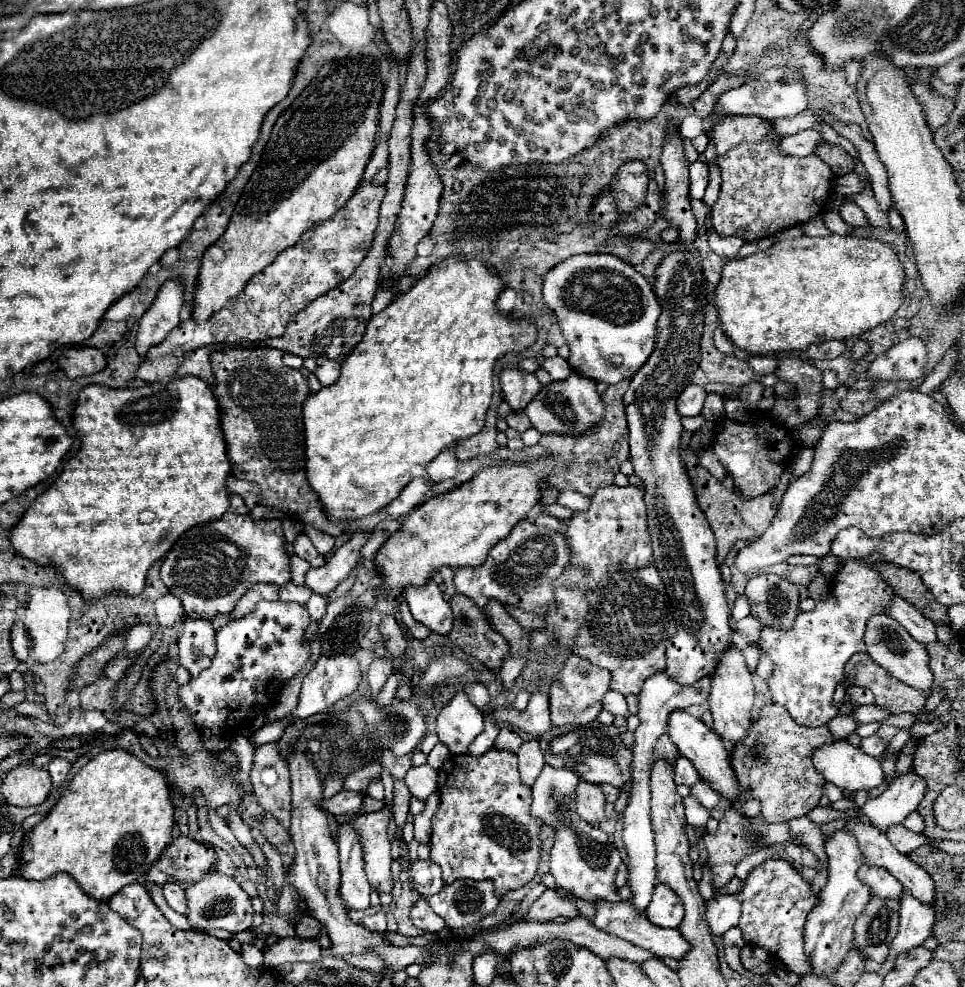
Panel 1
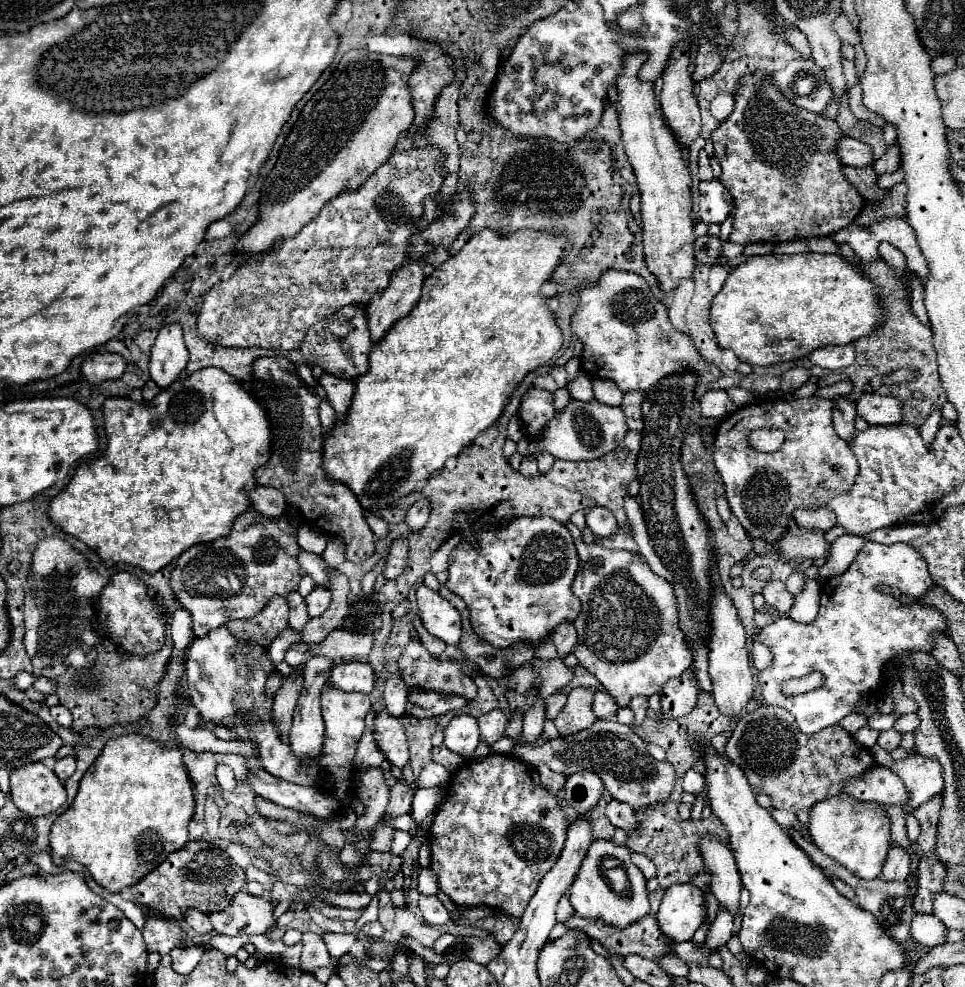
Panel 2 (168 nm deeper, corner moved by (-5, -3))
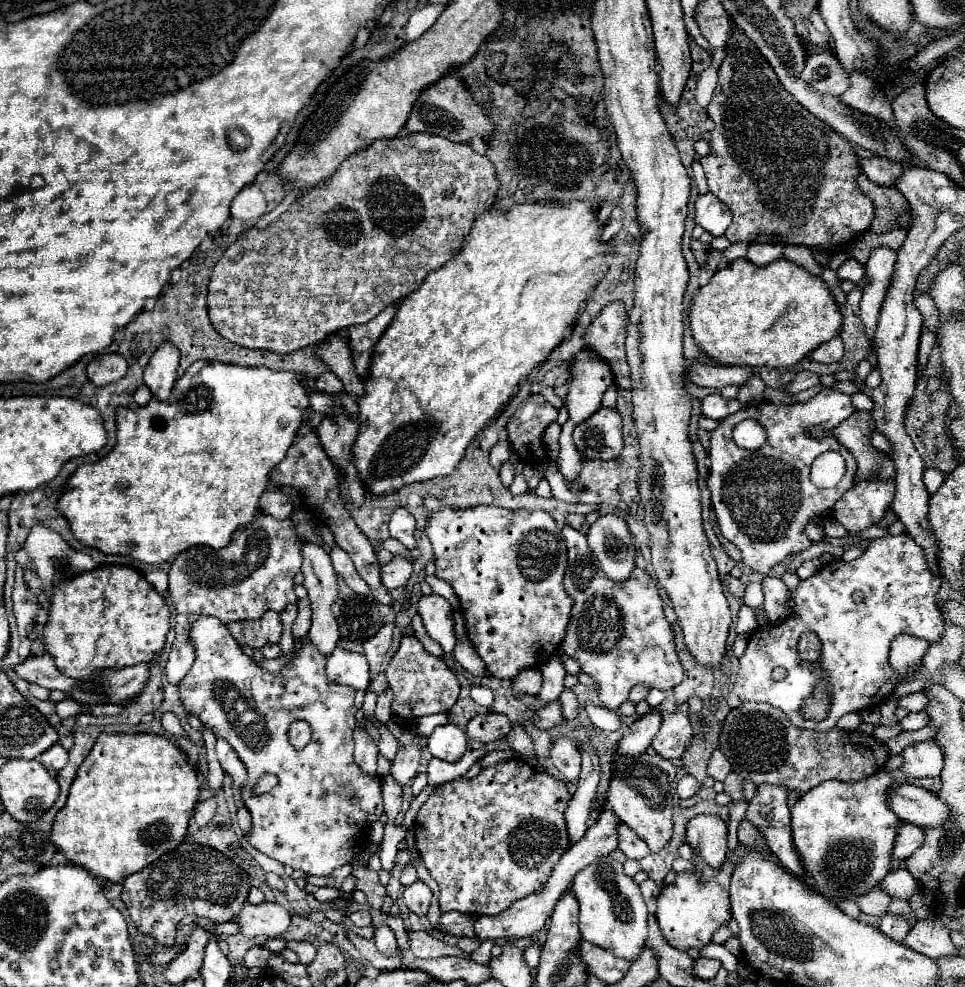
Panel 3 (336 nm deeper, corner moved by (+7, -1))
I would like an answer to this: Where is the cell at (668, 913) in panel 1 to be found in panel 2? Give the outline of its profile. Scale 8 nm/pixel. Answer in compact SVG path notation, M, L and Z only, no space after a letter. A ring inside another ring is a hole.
M672 884L662 898L656 914L662 932L674 942L692 940L694 932L706 922L706 898L694 884Z

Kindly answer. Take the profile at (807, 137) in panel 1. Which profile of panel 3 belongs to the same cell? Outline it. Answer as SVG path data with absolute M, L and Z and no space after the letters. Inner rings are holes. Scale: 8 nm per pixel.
M858 156L858 164L862 174L866 174L872 182L882 186L894 186L896 178L902 172L902 166L898 162L886 160L882 156L868 156L868 158Z

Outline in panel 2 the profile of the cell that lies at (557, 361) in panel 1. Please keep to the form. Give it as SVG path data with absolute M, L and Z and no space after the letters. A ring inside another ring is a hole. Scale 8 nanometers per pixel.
M580 372L576 376L576 380L568 386L570 390L570 396L574 400L580 400L580 402L592 402L594 400L594 392L592 392L592 380L586 378L584 372Z

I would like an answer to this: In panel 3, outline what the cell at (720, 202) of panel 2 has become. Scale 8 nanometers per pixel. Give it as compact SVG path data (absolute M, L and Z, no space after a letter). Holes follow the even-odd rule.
M712 192L696 198L696 224L700 224L712 236L722 236L732 222L732 214Z

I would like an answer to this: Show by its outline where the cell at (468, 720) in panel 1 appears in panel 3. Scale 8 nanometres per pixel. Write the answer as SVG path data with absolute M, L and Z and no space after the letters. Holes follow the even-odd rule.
M456 724L438 726L428 738L428 750L440 760L456 762L466 752L466 736Z

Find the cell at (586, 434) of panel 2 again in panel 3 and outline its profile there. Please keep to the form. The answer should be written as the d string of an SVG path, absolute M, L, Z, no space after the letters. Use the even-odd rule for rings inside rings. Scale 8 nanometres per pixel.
M600 408L574 430L578 452L598 460L610 460L622 450L622 418L616 408Z

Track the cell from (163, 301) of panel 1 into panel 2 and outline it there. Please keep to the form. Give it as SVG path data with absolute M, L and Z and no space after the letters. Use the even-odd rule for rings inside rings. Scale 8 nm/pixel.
M164 326L152 346L150 354L150 376L166 390L178 380L188 364L188 350L182 338L180 326Z

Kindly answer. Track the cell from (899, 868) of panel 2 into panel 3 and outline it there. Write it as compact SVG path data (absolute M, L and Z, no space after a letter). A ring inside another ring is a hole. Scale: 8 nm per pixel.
M902 824L902 828L898 830L898 836L894 840L894 852L892 852L892 860L902 862L906 860L924 840L924 834L920 828L916 828L914 824Z

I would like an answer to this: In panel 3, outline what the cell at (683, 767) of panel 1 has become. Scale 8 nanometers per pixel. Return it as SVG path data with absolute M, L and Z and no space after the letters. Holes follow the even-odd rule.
M686 774L686 776L682 776L682 778L678 780L676 790L678 790L678 796L680 796L680 798L690 798L690 796L694 796L694 794L698 792L698 780L696 780L694 776Z

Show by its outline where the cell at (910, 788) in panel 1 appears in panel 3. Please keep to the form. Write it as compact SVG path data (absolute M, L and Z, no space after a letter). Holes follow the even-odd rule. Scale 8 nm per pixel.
M934 740L912 744L900 756L902 756L902 766L896 770L886 770L898 784L906 782L908 778L938 776L944 766L944 754Z

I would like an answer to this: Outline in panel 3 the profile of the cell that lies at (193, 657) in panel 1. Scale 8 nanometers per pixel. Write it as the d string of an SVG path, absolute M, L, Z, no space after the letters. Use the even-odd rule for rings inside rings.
M198 618L190 630L190 642L194 646L196 660L186 678L178 684L180 700L186 714L196 716L216 734L216 738L226 740L248 770L248 782L242 788L244 804L252 814L252 832L248 834L248 842L270 858L314 876L330 876L332 870L350 864L362 848L362 834L372 822L380 820L384 812L380 778L376 774L364 774L352 756L356 690L330 682L324 670L326 658L308 642L304 642L302 650L298 650L298 656L292 658L288 668L276 676L258 666L254 658L246 656L218 618ZM294 720L306 720L312 728L312 740L302 750L292 748L286 736L288 726ZM264 774L274 774L278 784L270 792L258 796L254 794L254 786Z

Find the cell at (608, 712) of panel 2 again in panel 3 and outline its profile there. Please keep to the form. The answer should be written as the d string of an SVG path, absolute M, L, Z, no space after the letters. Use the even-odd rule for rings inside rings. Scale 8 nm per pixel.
M566 688L566 690L560 694L560 702L562 702L564 716L566 716L568 720L576 720L576 718L580 716L580 708L582 708L582 706L580 706L576 694L574 694L570 688Z

